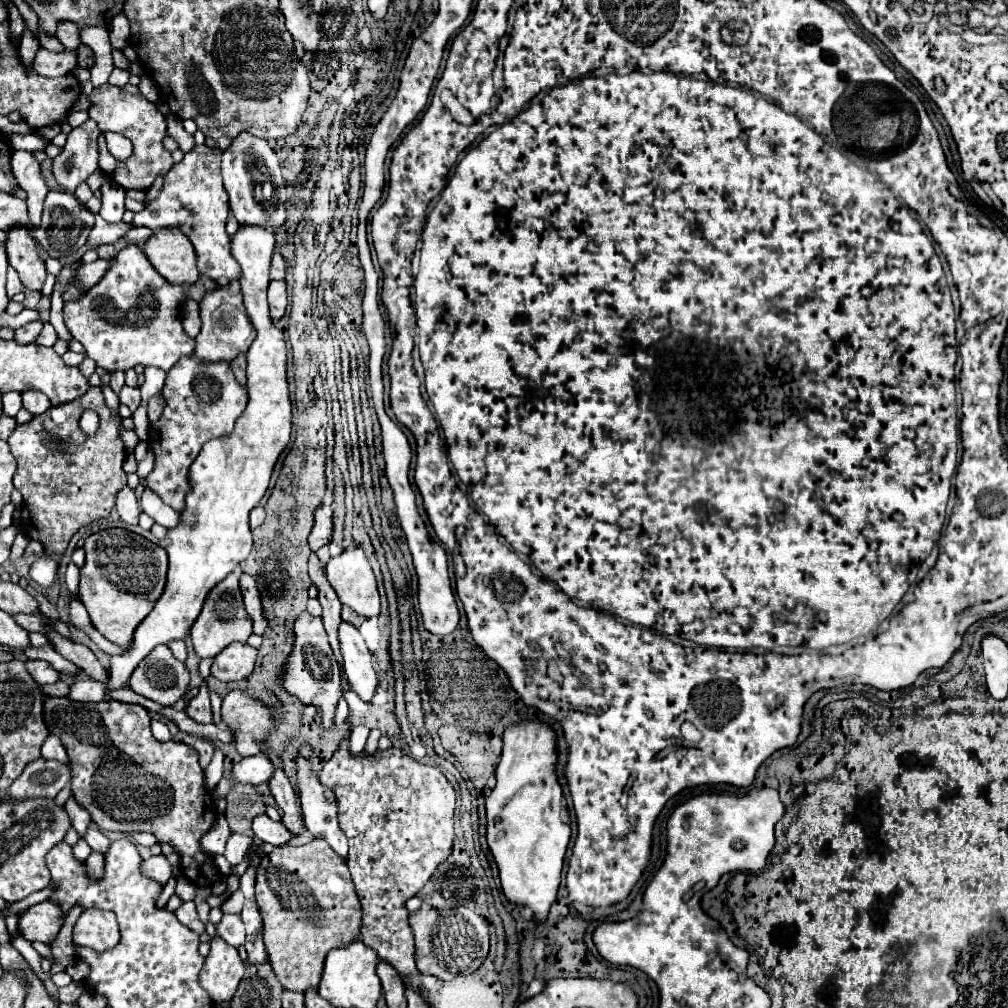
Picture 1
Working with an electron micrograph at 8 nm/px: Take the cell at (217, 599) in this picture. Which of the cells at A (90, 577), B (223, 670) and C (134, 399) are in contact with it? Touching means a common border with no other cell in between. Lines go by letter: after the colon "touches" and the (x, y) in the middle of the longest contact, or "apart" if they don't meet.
A: apart
B: touches (229, 645)
C: apart

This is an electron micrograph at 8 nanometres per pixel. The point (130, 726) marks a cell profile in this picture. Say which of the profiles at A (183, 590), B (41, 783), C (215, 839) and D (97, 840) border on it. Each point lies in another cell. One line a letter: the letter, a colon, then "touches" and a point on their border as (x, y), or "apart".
A: touches (86, 702)
B: touches (70, 774)
C: touches (202, 836)
D: touches (99, 827)

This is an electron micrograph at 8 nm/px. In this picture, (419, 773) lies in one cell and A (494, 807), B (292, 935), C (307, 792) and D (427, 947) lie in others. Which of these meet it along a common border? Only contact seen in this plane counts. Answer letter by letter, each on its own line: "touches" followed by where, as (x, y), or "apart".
A: apart
B: touches (357, 896)
C: touches (337, 813)
D: touches (413, 944)

